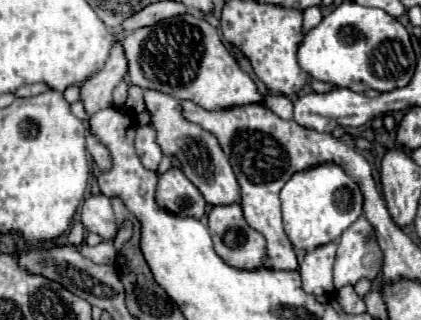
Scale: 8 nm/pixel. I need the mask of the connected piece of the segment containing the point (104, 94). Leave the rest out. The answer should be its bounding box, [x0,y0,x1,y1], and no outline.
[80,44,128,116]

